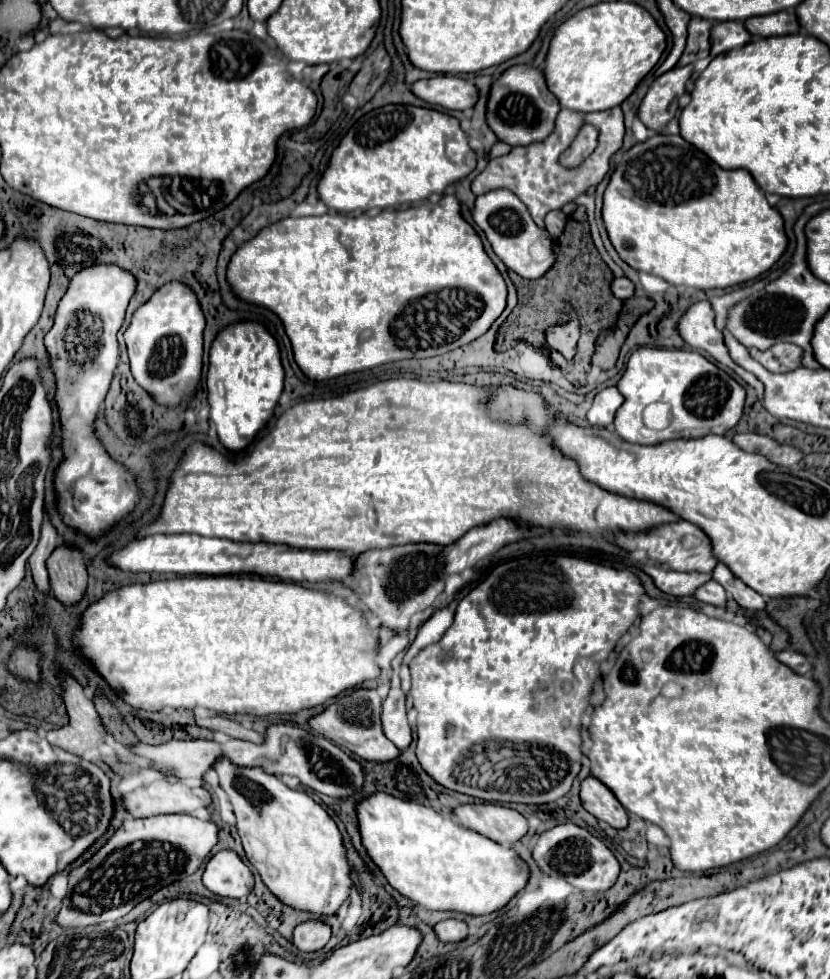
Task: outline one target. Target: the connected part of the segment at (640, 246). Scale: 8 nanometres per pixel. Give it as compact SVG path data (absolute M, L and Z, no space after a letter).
M654 135L622 155L604 191L602 219L616 253L632 269L696 289L726 289L754 279L780 259L788 243L780 213L768 205L750 173L720 169L680 135Z

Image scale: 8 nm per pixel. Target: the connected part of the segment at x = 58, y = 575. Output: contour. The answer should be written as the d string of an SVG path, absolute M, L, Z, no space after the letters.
M58 547L48 559L48 573L52 595L58 597L62 605L72 607L82 601L88 579L82 553L72 551L68 547Z

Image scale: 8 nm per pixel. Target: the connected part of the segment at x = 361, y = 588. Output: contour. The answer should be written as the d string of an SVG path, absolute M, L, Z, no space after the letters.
M492 521L482 529L472 529L454 545L404 545L398 549L376 549L356 557L358 573L346 581L350 589L360 595L360 601L376 613L384 627L394 631L408 629L410 617L418 611L428 609L438 593L444 589L444 579L448 575L458 575L464 569L474 567L486 555L498 551L500 547L524 537L528 531L518 529L512 521Z

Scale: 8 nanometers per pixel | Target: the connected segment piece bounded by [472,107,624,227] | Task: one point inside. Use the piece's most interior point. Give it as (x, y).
(534, 173)

